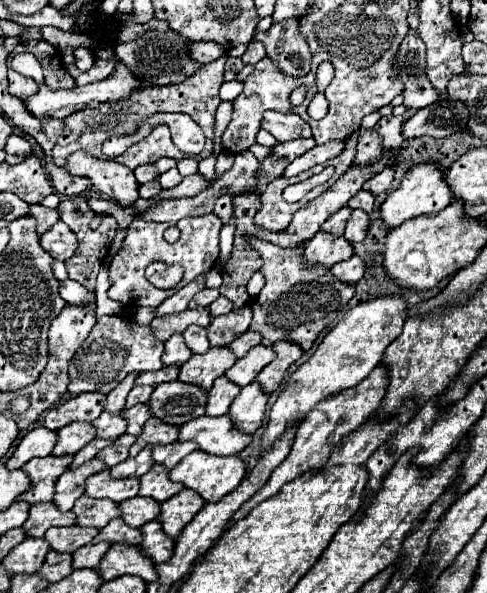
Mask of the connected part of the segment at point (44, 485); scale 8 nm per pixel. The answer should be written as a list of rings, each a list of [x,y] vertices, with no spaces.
[[[46,456],[46,458],[34,458],[22,466],[22,470],[30,476],[32,488],[24,492],[18,500],[24,500],[28,504],[38,504],[38,502],[50,502],[54,496],[54,484],[62,472],[68,470],[70,466],[70,456]]]

